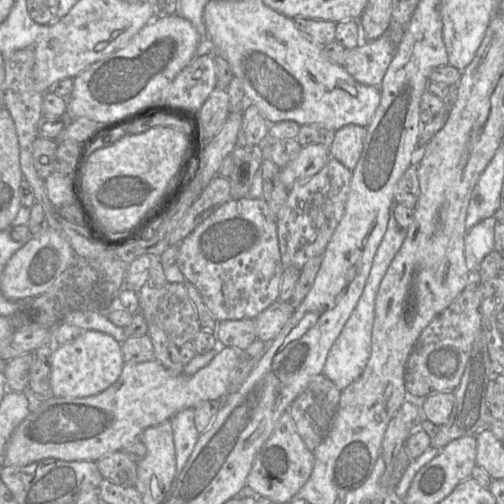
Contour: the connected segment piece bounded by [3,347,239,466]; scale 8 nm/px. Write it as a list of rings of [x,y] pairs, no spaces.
[[[225,347],[209,364],[195,374],[172,373],[158,361],[124,363],[118,379],[104,391],[87,397],[51,397],[41,401],[39,407],[18,424],[10,435],[4,451],[3,465],[24,466],[52,458],[63,461],[97,461],[101,457],[122,450],[134,441],[140,441],[142,432],[170,420],[180,411],[195,408],[208,400],[221,400],[229,383],[231,372],[239,361],[235,348]]]

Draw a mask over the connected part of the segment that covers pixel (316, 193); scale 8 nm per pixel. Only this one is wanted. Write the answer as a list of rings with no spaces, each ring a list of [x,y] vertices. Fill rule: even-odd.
[[[334,157],[311,178],[288,191],[287,201],[276,218],[279,250],[285,266],[299,270],[312,257],[323,255],[347,202],[352,171]]]

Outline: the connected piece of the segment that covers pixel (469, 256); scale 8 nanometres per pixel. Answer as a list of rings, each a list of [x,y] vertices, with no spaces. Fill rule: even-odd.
[[[486,218],[467,231],[465,236],[465,258],[469,271],[479,270],[483,259],[494,249],[497,219]]]

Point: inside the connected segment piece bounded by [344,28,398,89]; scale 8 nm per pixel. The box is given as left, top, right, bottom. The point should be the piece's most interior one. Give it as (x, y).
(367, 63)

